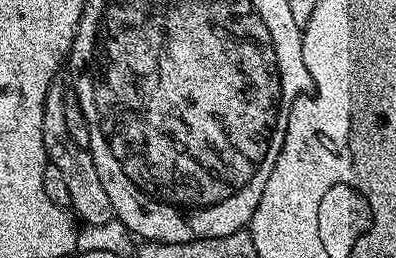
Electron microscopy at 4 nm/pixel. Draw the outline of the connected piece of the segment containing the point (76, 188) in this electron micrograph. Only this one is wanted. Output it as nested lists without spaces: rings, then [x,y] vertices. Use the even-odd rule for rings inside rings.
[[[54,82],[47,90],[47,98],[43,102],[43,146],[45,147],[45,155],[48,163],[57,166],[60,173],[63,174],[64,184],[67,186],[68,193],[70,194],[68,207],[71,209],[74,217],[81,224],[107,222],[108,220],[114,219],[111,198],[107,198],[107,190],[103,190],[103,181],[99,179],[99,170],[95,170],[95,162],[93,161],[92,154],[89,153],[89,149],[79,146],[79,142],[75,142],[75,138],[71,138],[71,134],[67,131],[66,95],[66,89],[61,89],[60,83],[57,82]]]

